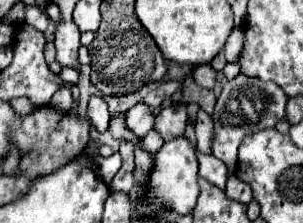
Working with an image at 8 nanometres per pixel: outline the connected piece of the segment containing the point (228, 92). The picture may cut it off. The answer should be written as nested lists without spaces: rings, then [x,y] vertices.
[[[237,75],[235,79],[227,81],[221,95],[217,97],[217,105],[213,111],[215,121],[215,139],[213,139],[213,155],[227,165],[227,171],[233,175],[237,169],[237,149],[245,135],[251,135],[261,129],[275,127],[277,121],[285,117],[287,95],[271,81],[261,81],[259,77]]]

